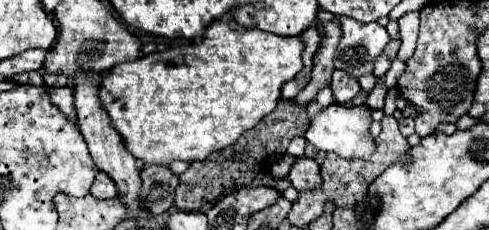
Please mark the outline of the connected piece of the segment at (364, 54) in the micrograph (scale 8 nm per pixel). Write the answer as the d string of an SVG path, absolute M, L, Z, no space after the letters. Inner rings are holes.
M351 17L335 19L343 23L343 39L339 41L339 51L335 51L335 67L355 79L373 73L375 59L391 41L387 29L379 23L359 23Z

